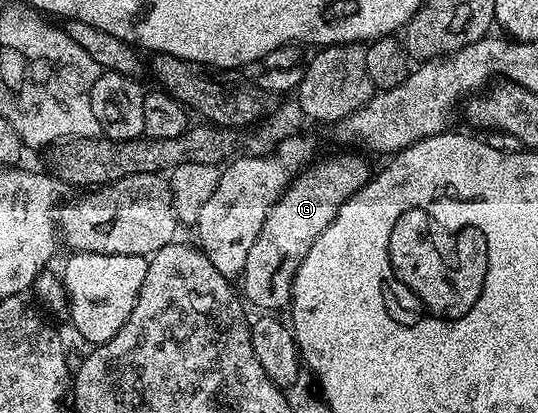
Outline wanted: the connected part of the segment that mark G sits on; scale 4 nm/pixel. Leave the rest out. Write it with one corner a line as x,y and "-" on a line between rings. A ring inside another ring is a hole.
362,154
359,155
335,155
328,163
316,162
315,168
300,171
287,184
281,198
269,209
241,272
241,295
250,306
252,303
260,307
260,312
275,313
278,307
286,308
290,304
291,282
301,261
305,261
309,249
313,249
313,241
331,224
339,207
373,177
370,165
362,159

